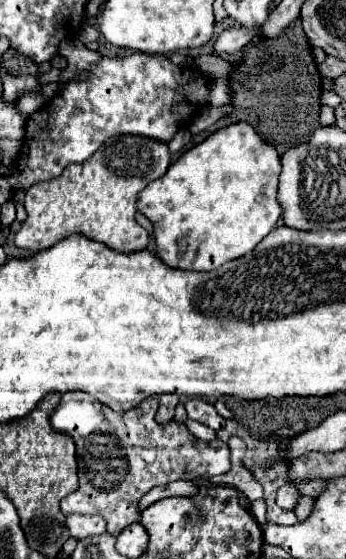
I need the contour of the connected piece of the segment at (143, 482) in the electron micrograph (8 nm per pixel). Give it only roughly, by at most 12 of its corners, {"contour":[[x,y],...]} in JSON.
{"contour":[[78,392],[50,416],[76,444],[64,514],[118,536],[154,486],[230,468],[222,440]]}

